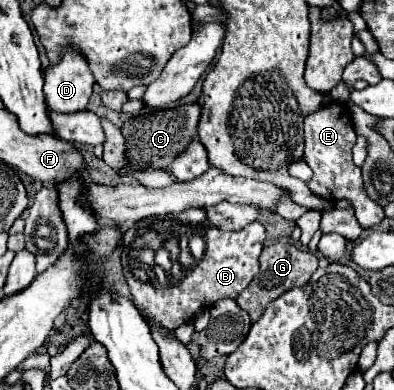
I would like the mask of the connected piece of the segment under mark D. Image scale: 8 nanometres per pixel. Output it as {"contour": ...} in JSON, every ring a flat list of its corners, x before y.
{"contour":[[68,50,64,58,44,74,44,94,52,112,86,110,94,86,94,76,82,54]]}

